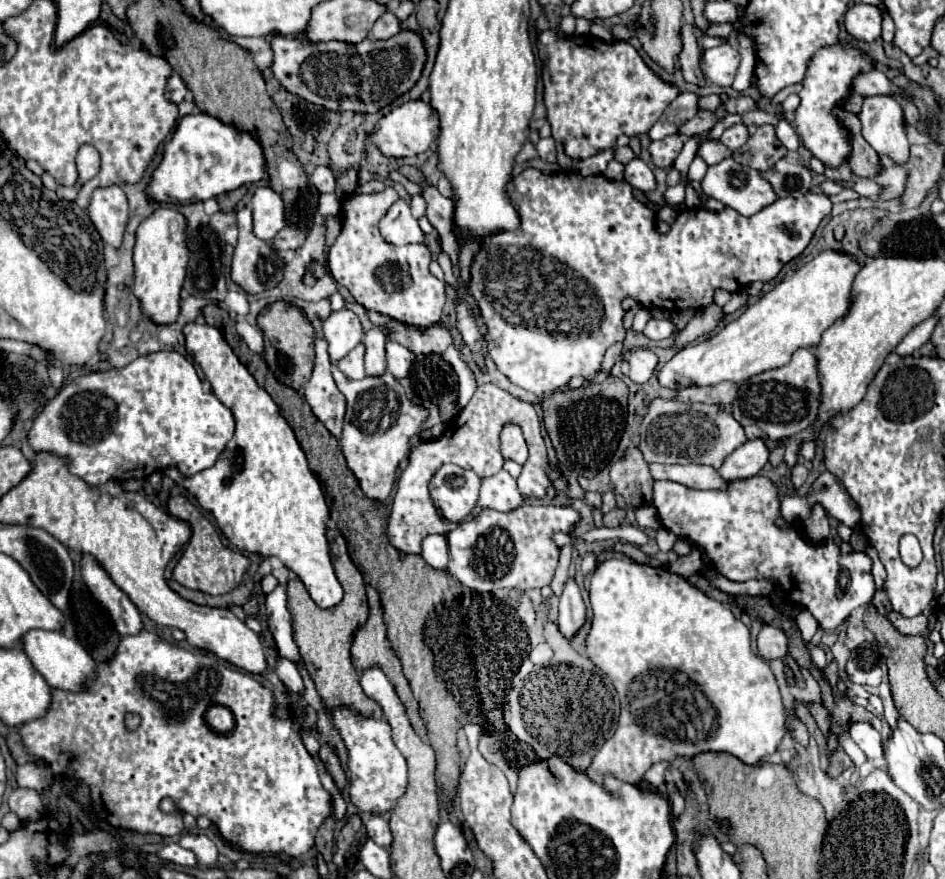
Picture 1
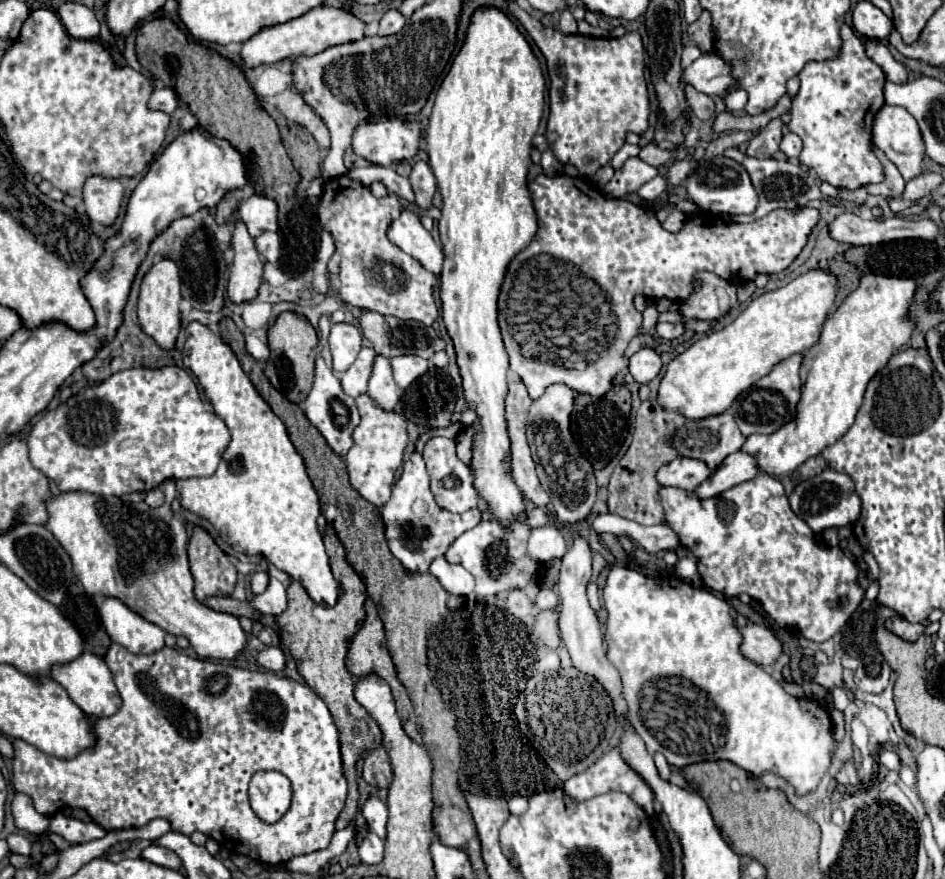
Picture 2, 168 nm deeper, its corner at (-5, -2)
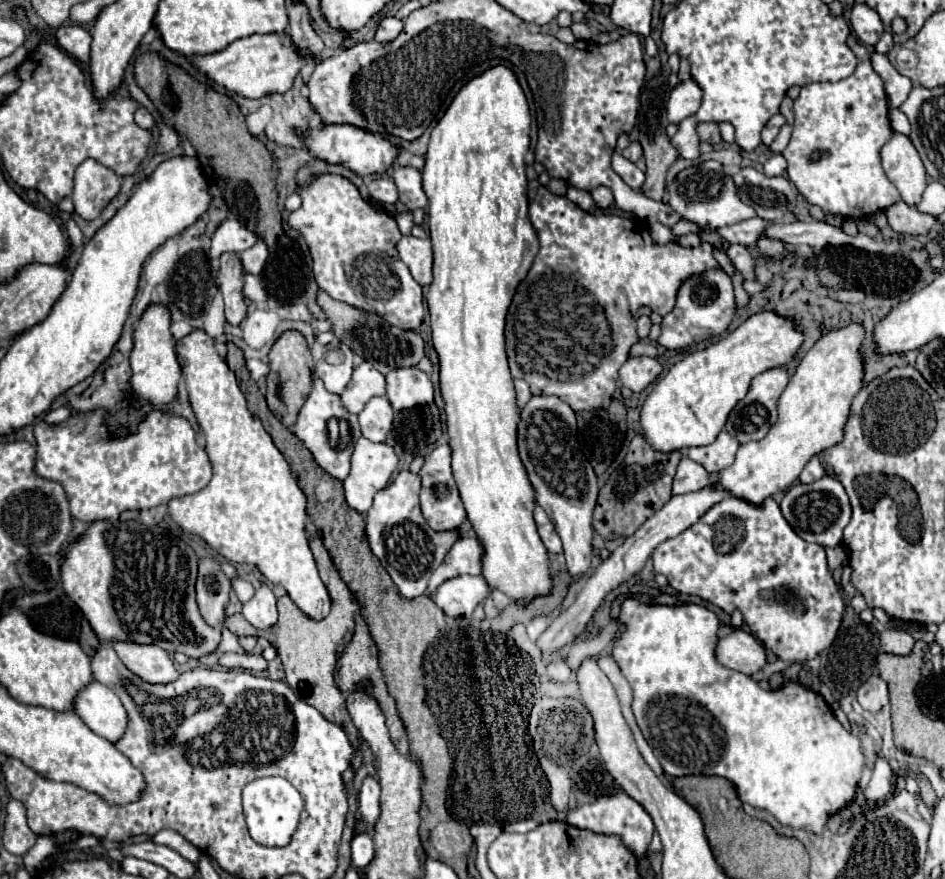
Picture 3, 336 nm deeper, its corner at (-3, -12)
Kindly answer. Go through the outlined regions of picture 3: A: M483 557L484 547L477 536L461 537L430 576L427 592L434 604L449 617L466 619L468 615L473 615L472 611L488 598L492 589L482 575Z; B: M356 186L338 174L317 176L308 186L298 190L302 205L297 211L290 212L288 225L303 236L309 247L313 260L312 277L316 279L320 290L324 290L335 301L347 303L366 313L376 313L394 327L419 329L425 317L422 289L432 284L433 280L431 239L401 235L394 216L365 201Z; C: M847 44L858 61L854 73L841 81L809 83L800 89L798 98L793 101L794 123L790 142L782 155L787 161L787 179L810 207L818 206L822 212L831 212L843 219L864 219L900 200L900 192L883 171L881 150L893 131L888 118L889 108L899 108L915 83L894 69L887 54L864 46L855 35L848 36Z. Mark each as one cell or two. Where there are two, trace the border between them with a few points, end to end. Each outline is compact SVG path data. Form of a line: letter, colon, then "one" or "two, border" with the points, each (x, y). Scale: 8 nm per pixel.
A: two, border (481, 574), (460, 574), (447, 578), (431, 596)
B: two, border (403, 236), (396, 243), (396, 253), (409, 270), (411, 276), (422, 287)
C: two, border (872, 49), (869, 57), (870, 63), (883, 83), (889, 107)

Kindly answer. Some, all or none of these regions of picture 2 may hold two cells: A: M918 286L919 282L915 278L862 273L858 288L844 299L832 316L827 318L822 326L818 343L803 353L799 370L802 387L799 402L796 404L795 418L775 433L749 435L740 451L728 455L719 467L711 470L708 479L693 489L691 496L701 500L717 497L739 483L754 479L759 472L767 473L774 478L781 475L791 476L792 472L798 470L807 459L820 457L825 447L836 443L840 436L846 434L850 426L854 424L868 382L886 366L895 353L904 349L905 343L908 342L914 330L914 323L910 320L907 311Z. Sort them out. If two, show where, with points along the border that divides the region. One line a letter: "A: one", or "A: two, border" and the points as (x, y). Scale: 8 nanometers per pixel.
A: two, border (740, 451), (747, 452), (755, 460), (759, 471)

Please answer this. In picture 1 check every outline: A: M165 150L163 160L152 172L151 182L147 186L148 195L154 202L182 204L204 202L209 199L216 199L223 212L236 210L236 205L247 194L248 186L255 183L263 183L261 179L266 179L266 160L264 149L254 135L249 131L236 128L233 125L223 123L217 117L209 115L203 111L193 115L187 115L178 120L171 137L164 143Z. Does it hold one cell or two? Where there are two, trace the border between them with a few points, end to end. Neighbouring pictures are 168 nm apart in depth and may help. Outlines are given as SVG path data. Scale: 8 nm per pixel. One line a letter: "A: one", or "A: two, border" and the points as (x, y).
A: two, border (247, 186), (242, 185), (232, 190), (221, 192), (216, 198)

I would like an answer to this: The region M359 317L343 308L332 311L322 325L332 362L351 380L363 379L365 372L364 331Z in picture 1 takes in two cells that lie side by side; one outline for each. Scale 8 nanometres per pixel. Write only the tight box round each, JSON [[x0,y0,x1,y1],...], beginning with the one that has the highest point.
[[322,308,364,363],[335,343,366,379]]

